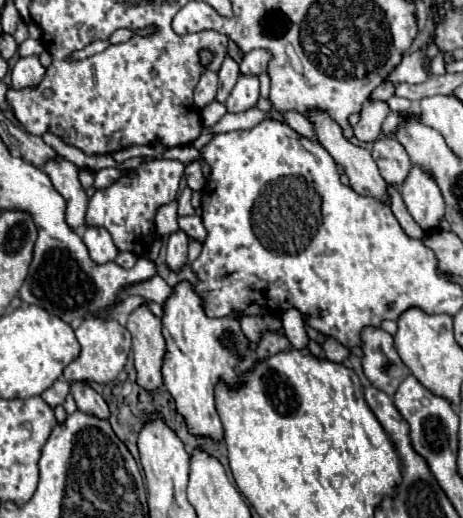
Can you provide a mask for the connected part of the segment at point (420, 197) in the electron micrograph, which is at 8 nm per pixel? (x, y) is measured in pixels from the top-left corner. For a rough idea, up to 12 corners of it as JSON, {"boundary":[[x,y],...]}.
{"boundary":[[412,164],[400,194],[422,230],[438,228],[444,198]]}

